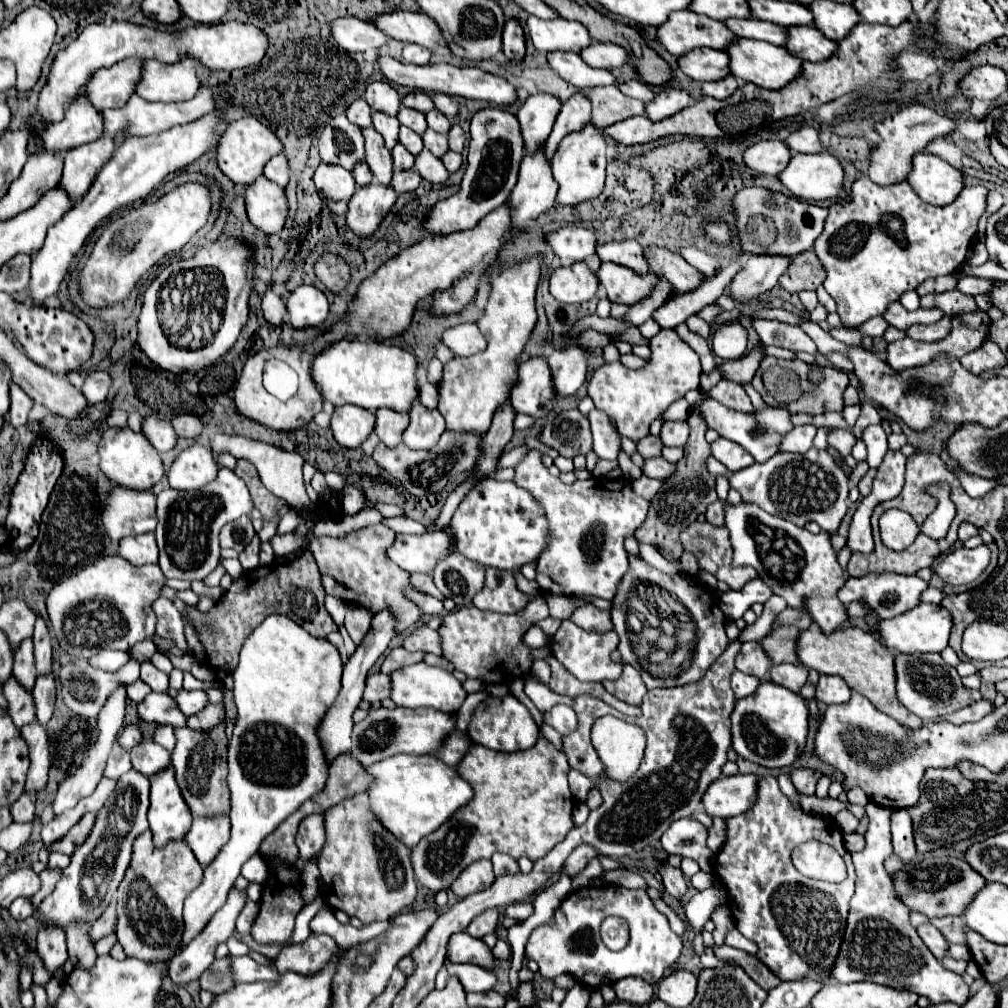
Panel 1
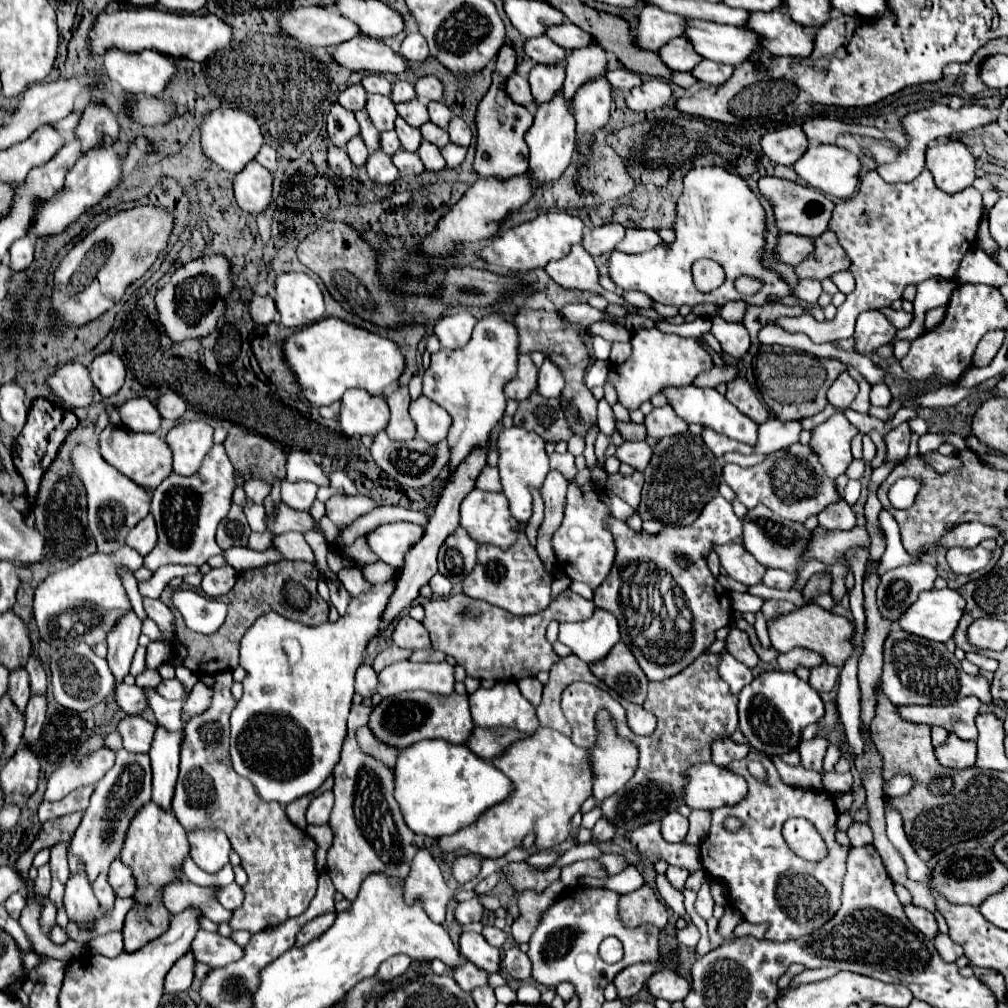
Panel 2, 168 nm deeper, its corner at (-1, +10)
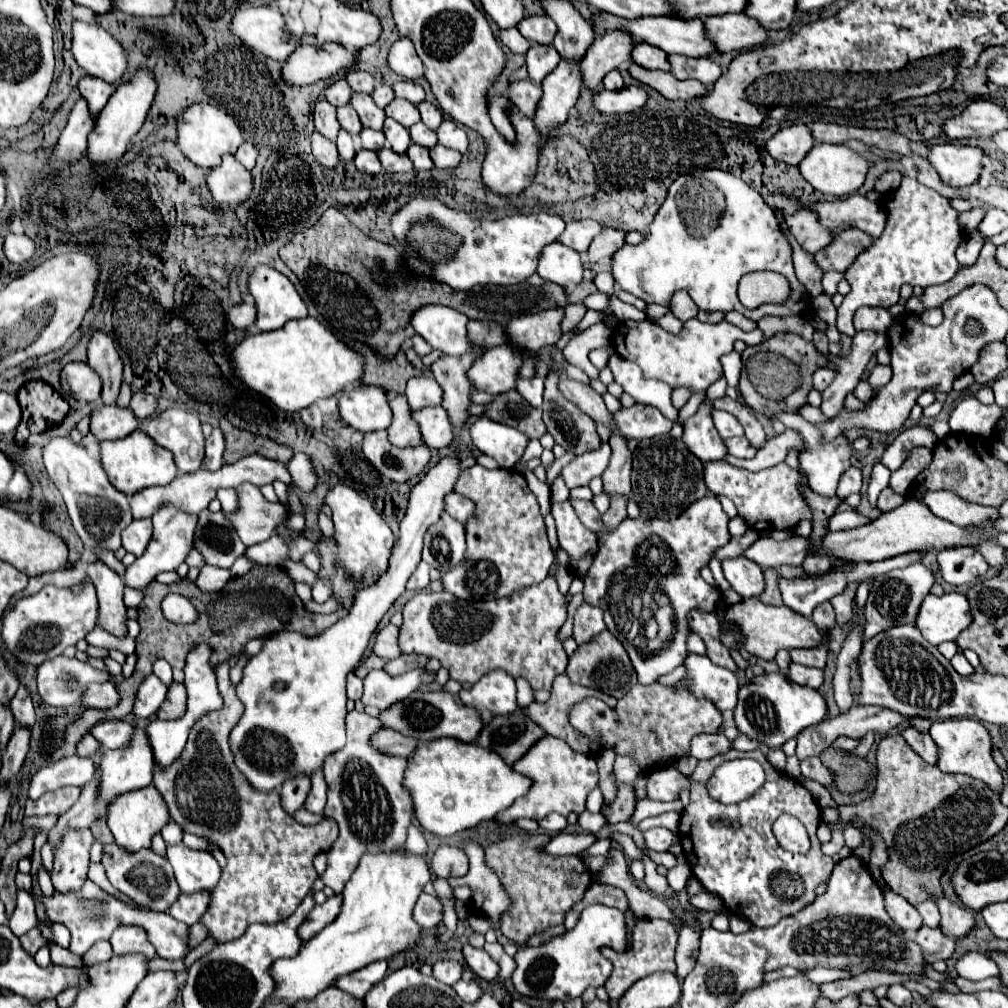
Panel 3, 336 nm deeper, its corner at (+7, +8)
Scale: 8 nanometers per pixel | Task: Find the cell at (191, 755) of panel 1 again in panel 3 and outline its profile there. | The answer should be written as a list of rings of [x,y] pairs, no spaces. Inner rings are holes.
[[[221,664],[217,670],[217,684],[219,692],[223,694],[223,710],[213,710],[211,714],[205,714],[195,722],[191,728],[187,746],[179,760],[169,770],[155,770],[153,774],[153,786],[161,792],[163,800],[167,802],[171,818],[181,826],[183,832],[191,832],[197,836],[205,836],[219,844],[223,854],[227,856],[227,868],[221,874],[219,884],[215,886],[211,894],[211,904],[207,914],[201,918],[201,922],[207,926],[209,934],[217,938],[219,942],[235,940],[239,938],[247,926],[261,922],[261,924],[275,924],[277,920],[287,918],[295,912],[299,902],[305,898],[309,888],[313,886],[317,872],[313,868],[313,858],[319,852],[325,852],[327,846],[331,846],[337,838],[337,824],[325,818],[317,826],[301,826],[295,822],[293,816],[289,816],[279,802],[279,792],[255,792],[241,772],[233,764],[233,754],[227,744],[227,736],[231,728],[239,722],[245,706],[235,694],[235,686],[229,682],[229,664]]]

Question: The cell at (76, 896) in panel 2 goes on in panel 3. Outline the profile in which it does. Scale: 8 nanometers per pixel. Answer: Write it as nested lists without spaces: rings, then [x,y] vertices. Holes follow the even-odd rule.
[[[91,830],[81,832],[67,832],[59,848],[55,850],[55,864],[53,864],[53,886],[57,892],[71,892],[79,890],[87,880],[89,870],[89,848],[93,844]]]

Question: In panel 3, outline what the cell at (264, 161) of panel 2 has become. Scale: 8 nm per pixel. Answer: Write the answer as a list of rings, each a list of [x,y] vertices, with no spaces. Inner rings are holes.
[[[249,142],[241,144],[241,146],[239,146],[239,150],[237,150],[237,154],[235,154],[235,158],[237,158],[237,160],[239,160],[247,170],[253,170],[253,168],[255,168],[257,156],[259,156],[257,148],[255,148],[253,144],[249,144]]]

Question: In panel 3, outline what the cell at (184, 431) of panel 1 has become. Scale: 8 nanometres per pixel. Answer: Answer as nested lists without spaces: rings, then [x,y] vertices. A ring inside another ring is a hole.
[[[137,392],[131,398],[131,410],[135,412],[135,416],[141,418],[149,418],[155,414],[157,410],[157,398],[153,394],[145,394],[145,392]]]

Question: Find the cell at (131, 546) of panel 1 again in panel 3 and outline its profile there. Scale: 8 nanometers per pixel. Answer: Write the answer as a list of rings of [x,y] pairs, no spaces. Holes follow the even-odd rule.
[[[143,518],[143,520],[133,520],[123,532],[121,532],[121,538],[123,538],[123,548],[127,552],[133,552],[135,556],[141,556],[145,552],[145,546],[147,542],[151,540],[151,520],[149,518]]]

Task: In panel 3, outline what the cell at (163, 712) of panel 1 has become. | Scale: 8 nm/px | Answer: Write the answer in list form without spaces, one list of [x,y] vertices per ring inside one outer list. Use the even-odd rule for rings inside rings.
[[[91,684],[83,696],[83,702],[89,708],[99,708],[99,710],[115,708],[119,700],[121,700],[119,692],[113,684]]]

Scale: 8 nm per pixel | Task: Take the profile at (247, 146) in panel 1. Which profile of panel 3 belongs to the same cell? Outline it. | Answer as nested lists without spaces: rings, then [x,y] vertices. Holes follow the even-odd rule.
[[[193,104],[189,106],[177,122],[177,146],[179,150],[197,166],[203,168],[215,168],[219,166],[219,158],[223,158],[223,154],[235,154],[235,150],[243,144],[243,136],[239,126],[235,124],[235,120],[217,106],[211,104]]]

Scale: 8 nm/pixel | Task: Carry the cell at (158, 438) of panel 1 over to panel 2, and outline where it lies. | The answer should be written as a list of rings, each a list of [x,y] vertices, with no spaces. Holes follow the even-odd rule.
[[[133,398],[119,406],[121,424],[131,432],[157,432],[161,426],[161,416],[147,398]]]

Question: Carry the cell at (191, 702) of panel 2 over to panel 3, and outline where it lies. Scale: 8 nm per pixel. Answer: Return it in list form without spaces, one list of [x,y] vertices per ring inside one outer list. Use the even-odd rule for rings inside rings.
[[[171,684],[169,694],[165,702],[161,704],[157,716],[161,720],[177,720],[183,716],[183,710],[187,710],[187,690],[183,684]]]

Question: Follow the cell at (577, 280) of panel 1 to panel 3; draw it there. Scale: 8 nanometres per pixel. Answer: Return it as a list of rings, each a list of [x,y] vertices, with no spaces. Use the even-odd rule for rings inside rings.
[[[551,242],[549,246],[543,248],[537,272],[541,278],[561,286],[569,282],[579,284],[583,280],[583,264],[579,254],[563,246],[561,242]]]

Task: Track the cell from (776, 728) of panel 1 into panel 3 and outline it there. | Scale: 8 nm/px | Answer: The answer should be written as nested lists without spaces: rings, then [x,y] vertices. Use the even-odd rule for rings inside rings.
[[[761,674],[749,684],[739,688],[739,702],[735,708],[735,726],[741,734],[761,742],[767,748],[781,748],[789,738],[795,738],[801,730],[819,724],[827,714],[823,696],[813,690],[791,682],[785,674]]]

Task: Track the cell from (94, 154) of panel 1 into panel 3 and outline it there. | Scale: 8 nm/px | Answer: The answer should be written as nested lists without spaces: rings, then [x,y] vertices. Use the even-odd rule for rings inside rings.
[[[85,76],[81,82],[79,82],[79,92],[81,92],[81,98],[87,102],[89,110],[91,110],[91,116],[99,116],[99,112],[103,110],[103,106],[107,104],[109,96],[115,92],[115,86],[113,84],[107,84],[105,80],[101,78],[93,78],[93,76]]]

